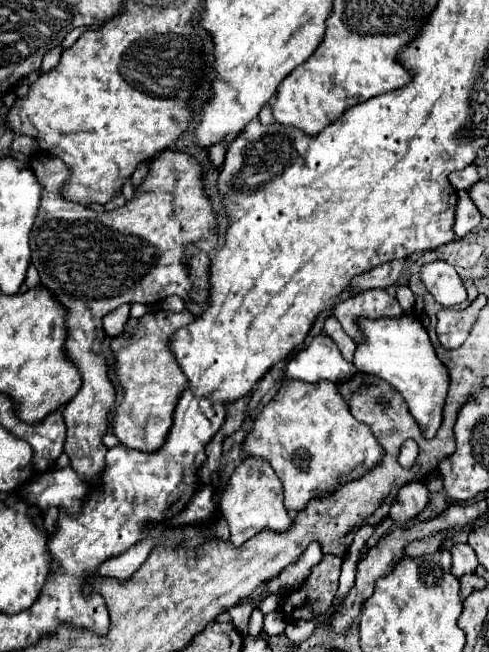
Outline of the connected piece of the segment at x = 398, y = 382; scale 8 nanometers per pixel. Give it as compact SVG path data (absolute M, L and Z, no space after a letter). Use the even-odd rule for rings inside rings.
M409 315L401 319L359 319L365 343L357 345L355 367L361 373L371 373L387 383L391 383L405 399L409 409L415 409L415 421L423 431L425 439L433 439L443 421L443 405L449 389L447 367L435 353L435 347L425 331L425 327Z

